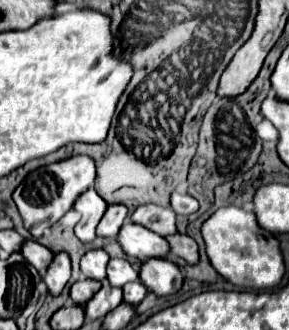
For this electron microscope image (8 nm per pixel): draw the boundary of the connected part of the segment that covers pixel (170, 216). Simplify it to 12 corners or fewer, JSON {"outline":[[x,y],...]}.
{"outline":[[146,203],[130,219],[162,237],[176,233],[176,213]]}

